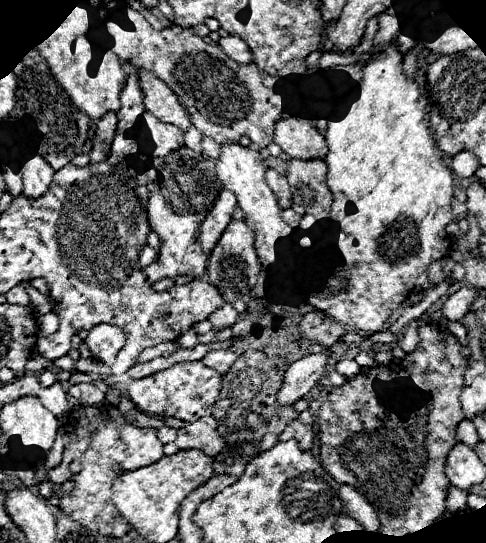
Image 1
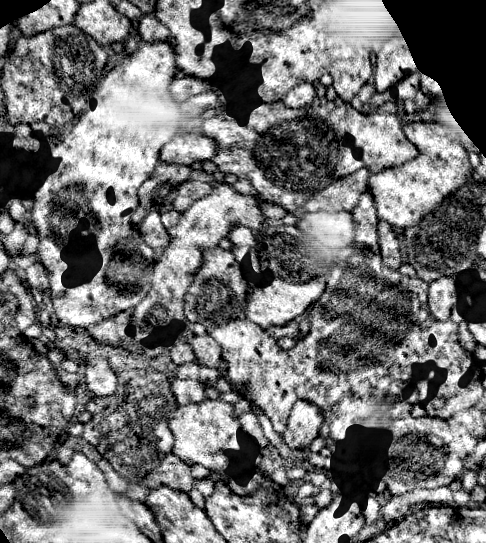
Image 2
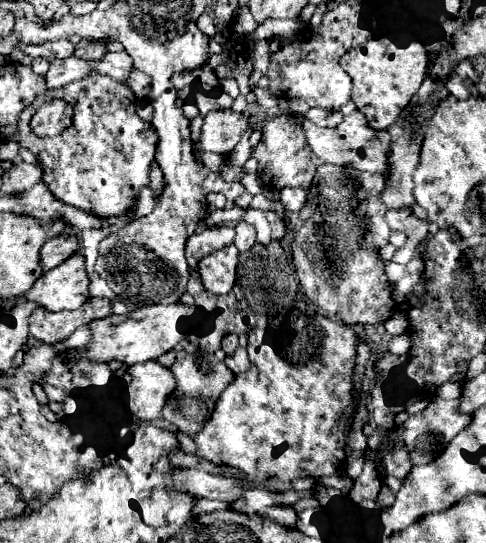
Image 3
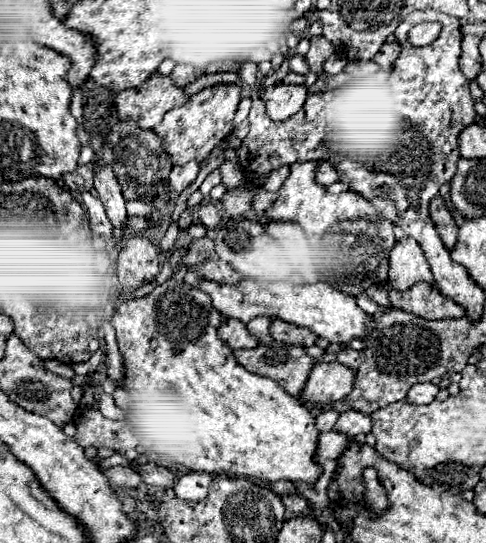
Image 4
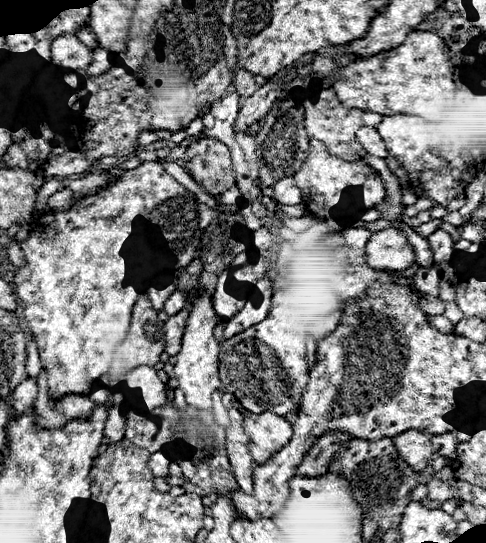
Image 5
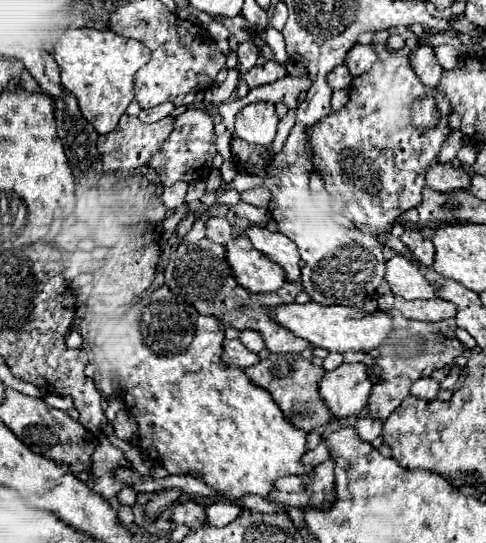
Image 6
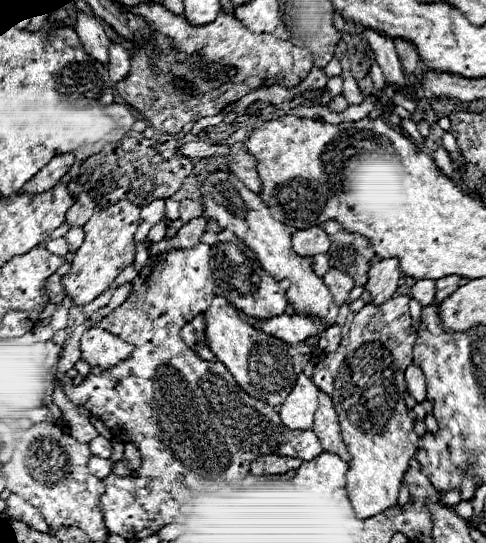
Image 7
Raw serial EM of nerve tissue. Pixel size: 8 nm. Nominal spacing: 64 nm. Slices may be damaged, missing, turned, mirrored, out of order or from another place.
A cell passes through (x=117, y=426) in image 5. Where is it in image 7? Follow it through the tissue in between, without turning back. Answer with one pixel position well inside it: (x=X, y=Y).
(x=423, y=288)

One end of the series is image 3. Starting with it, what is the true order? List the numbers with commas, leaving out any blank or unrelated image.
3, 6, 5, 4, 1, 2, 7

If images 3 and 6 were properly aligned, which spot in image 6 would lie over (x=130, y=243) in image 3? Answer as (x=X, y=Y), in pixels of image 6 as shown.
(x=350, y=246)

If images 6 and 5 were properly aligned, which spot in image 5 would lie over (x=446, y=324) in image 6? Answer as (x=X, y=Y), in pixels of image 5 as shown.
(x=223, y=474)

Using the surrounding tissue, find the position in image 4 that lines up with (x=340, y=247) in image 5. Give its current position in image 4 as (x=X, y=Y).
(x=260, y=141)

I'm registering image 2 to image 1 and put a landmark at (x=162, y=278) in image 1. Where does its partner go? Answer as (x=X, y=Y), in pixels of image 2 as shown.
(x=284, y=337)

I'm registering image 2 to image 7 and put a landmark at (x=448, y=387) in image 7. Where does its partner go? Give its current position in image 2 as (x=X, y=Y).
(x=305, y=57)

